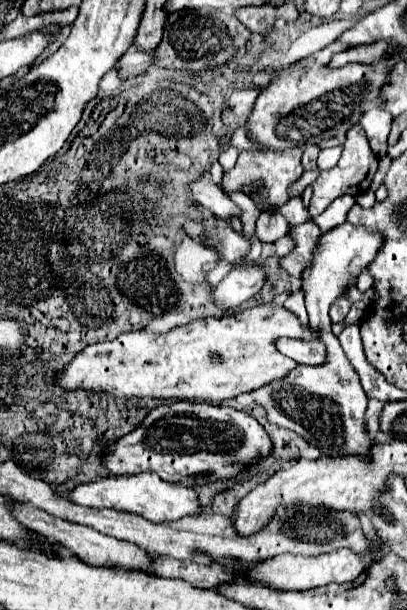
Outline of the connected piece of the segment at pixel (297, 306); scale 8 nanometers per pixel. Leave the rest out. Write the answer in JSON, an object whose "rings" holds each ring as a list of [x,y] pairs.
{"rings":[[[303,291],[291,293],[285,301],[285,309],[291,311],[293,315],[297,315],[303,323],[307,323],[307,311],[305,311],[305,303],[303,303]]]}

